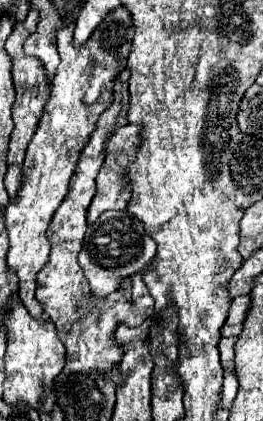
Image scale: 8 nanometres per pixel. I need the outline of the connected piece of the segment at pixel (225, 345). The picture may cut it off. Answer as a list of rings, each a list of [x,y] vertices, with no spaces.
[[[236,336],[232,338],[222,338],[220,344],[218,344],[218,350],[220,350],[220,360],[222,360],[222,366],[232,370],[232,356],[234,356],[234,342],[236,342]]]

